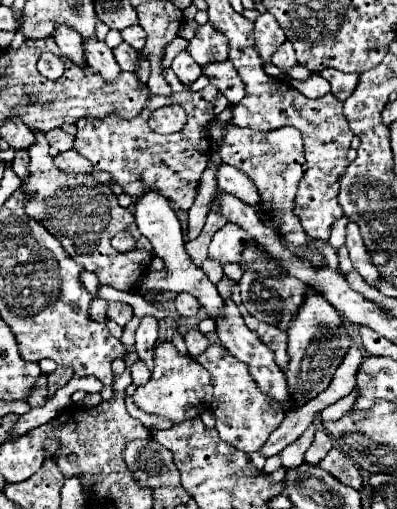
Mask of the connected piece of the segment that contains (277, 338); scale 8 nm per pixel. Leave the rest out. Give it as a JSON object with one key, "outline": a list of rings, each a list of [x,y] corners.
{"outline":[[[239,286],[233,288],[233,296],[231,296],[231,298],[233,298],[233,302],[241,308],[241,314],[243,314],[243,318],[245,318],[247,328],[253,330],[253,332],[259,336],[259,340],[261,340],[269,350],[273,350],[275,362],[277,362],[279,368],[283,370],[285,364],[287,364],[287,332],[281,332],[277,326],[271,326],[271,324],[265,324],[265,322],[259,322],[257,318],[253,318],[253,316],[245,310],[245,306],[243,306],[243,302],[241,302]]]}

